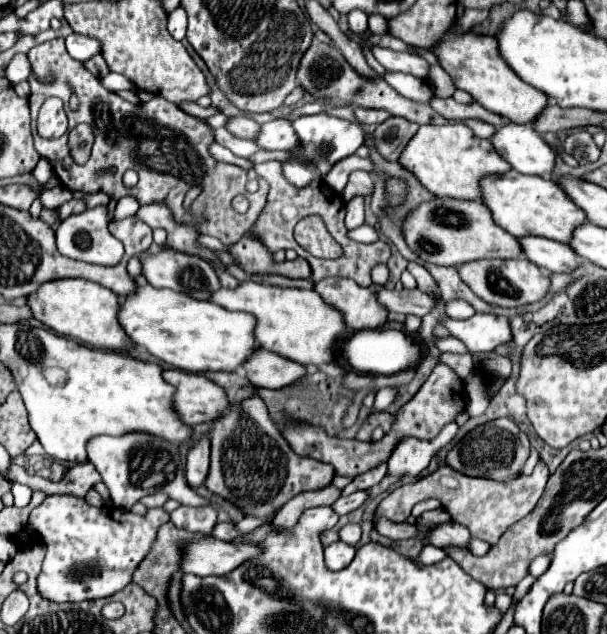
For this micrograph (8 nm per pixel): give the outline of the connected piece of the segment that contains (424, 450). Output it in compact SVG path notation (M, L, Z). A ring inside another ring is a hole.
M450 422L432 440L418 440L418 438L412 438L412 436L402 438L390 454L388 474L418 476L428 466L432 454L436 454L440 448L444 448L448 442L452 442L456 432L458 432L458 424Z

